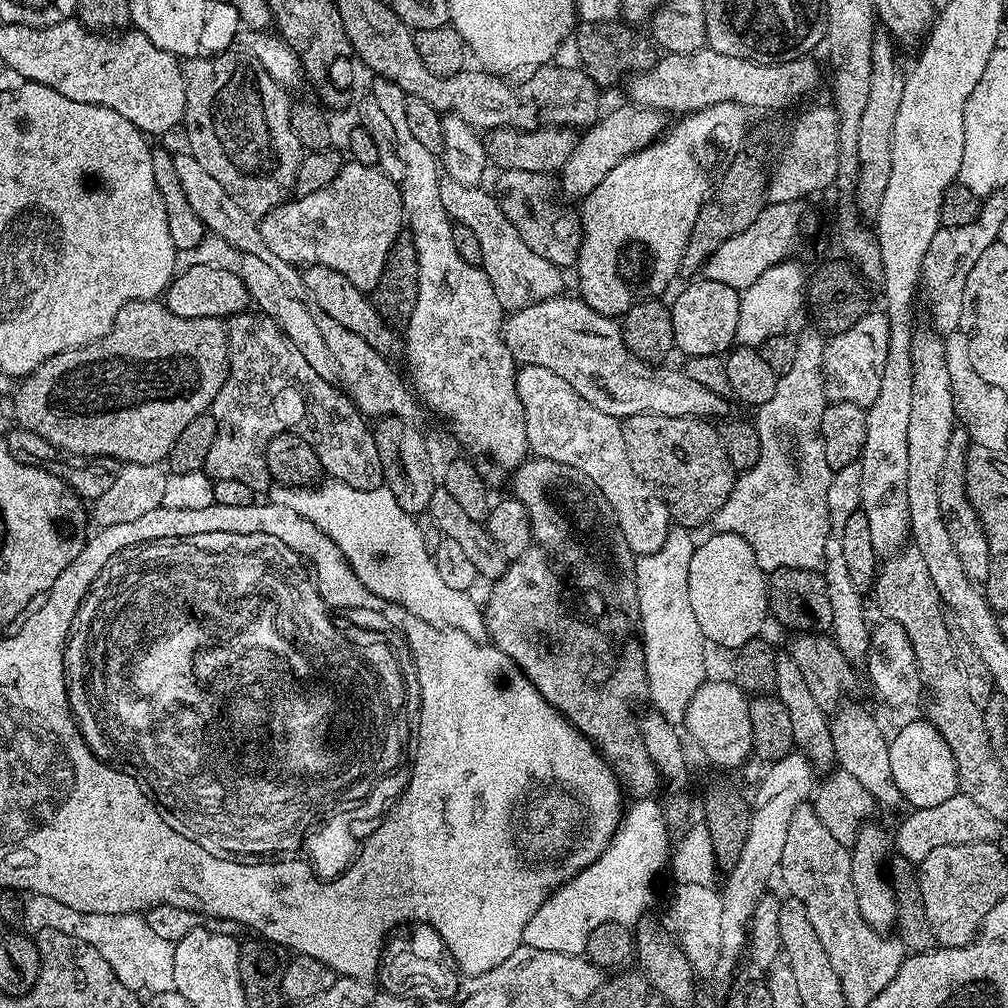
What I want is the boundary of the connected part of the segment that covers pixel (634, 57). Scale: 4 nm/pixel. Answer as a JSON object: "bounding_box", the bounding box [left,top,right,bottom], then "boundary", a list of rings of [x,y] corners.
{"bounding_box":[575,21,658,85],"boundary":[[[612,21],[581,23],[575,29],[576,52],[580,55],[582,68],[596,85],[616,84],[620,76],[645,72],[652,68],[658,59],[658,49],[647,35],[644,36],[639,27],[621,22]]]}

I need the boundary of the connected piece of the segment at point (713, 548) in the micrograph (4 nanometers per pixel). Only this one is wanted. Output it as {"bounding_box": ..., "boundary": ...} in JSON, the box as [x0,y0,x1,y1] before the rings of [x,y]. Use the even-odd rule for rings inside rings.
{"bounding_box":[688,532,770,650],"boundary":[[[716,532],[705,544],[696,544],[696,552],[690,558],[688,593],[705,641],[713,640],[722,648],[735,650],[759,637],[764,619],[770,616],[766,574],[758,566],[750,542],[733,532]]]}

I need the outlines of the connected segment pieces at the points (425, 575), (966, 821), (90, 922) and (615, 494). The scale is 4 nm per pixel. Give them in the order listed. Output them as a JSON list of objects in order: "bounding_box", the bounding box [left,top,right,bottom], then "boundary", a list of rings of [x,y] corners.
[{"bounding_box":[276,486,486,640],"boundary":[[[328,486],[320,489],[320,492],[278,492],[276,498],[278,505],[291,509],[322,529],[338,545],[340,552],[348,558],[348,563],[356,571],[357,578],[364,583],[364,587],[373,592],[373,595],[402,605],[410,614],[422,618],[436,628],[456,628],[472,640],[485,639],[486,629],[481,605],[476,605],[471,591],[450,590],[450,586],[446,586],[446,582],[438,574],[433,553],[428,552],[422,543],[422,530],[417,517],[398,506],[389,488],[381,486],[370,490],[358,490],[357,487]]]},{"bounding_box":[894,794,1002,866],"boundary":[[[963,794],[946,798],[946,802],[942,802],[938,806],[917,808],[909,811],[909,813],[909,816],[897,826],[896,836],[894,832],[894,848],[899,855],[905,856],[914,866],[920,865],[926,858],[926,854],[930,854],[930,850],[938,850],[938,846],[973,844],[974,842],[991,844],[1001,839],[999,837],[1000,828],[1002,828],[1001,821],[996,820],[990,814],[986,814],[986,810],[982,810],[982,806],[977,806],[971,798]]]},{"bounding_box":[23,892,176,998],"boundary":[[[33,892],[27,893],[23,901],[28,911],[28,925],[32,928],[44,928],[44,924],[63,928],[62,934],[70,934],[70,938],[78,938],[78,942],[94,946],[94,950],[98,950],[98,954],[102,954],[102,958],[110,962],[110,970],[114,970],[118,982],[122,982],[123,987],[148,998],[173,991],[176,945],[173,941],[154,934],[154,930],[146,926],[143,915],[134,912],[82,914],[82,910],[72,910],[54,898],[46,898],[46,894]]]},{"bounding_box":[516,364,668,556],"boundary":[[[525,364],[517,367],[516,389],[526,418],[526,438],[531,455],[541,460],[574,466],[574,470],[582,470],[582,474],[586,474],[586,478],[590,478],[592,485],[604,495],[606,502],[610,502],[628,549],[636,556],[654,554],[654,550],[658,550],[668,537],[668,506],[663,499],[656,497],[655,500],[652,497],[653,489],[643,483],[638,474],[634,474],[634,466],[630,466],[630,458],[626,454],[626,438],[622,438],[621,421],[610,414],[602,414],[602,410],[595,406],[590,406],[586,398],[582,398],[572,389],[570,382],[558,378],[558,374],[554,374],[554,370],[546,370],[546,366]]]}]

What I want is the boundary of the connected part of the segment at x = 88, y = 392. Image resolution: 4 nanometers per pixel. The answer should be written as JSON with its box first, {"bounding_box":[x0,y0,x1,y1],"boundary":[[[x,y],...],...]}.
{"bounding_box":[11,299,228,465],"boundary":[[[159,299],[154,300],[135,300],[134,302],[126,302],[126,306],[122,306],[122,310],[118,310],[118,314],[114,318],[112,328],[102,338],[98,338],[94,342],[90,342],[86,346],[78,346],[74,350],[66,350],[62,354],[54,354],[50,358],[46,358],[40,363],[29,376],[23,377],[19,381],[18,387],[14,392],[14,399],[11,401],[14,420],[17,425],[26,430],[30,430],[34,434],[38,434],[38,438],[44,438],[46,442],[50,442],[59,448],[62,452],[72,452],[76,456],[105,456],[106,458],[114,458],[119,460],[121,465],[125,464],[160,464],[167,461],[170,450],[174,446],[174,442],[178,442],[178,434],[182,434],[182,430],[186,430],[189,422],[194,422],[194,418],[205,415],[211,409],[214,398],[218,394],[218,390],[222,390],[222,386],[228,377],[228,330],[225,321],[218,316],[207,316],[206,318],[178,318],[171,312],[167,306]]]}

